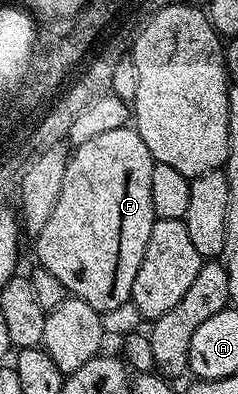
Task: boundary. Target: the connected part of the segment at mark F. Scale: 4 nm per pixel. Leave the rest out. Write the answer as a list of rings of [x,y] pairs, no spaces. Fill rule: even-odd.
[[[131,126],[109,130],[85,142],[70,153],[61,198],[57,198],[57,206],[53,206],[53,214],[49,214],[49,222],[45,222],[41,234],[34,237],[35,252],[42,268],[54,274],[70,295],[89,302],[89,306],[101,314],[131,299],[133,278],[137,278],[137,270],[141,266],[141,258],[145,258],[145,246],[149,246],[149,234],[156,221],[152,197],[155,164],[149,154],[149,146],[141,142],[141,134]]]

